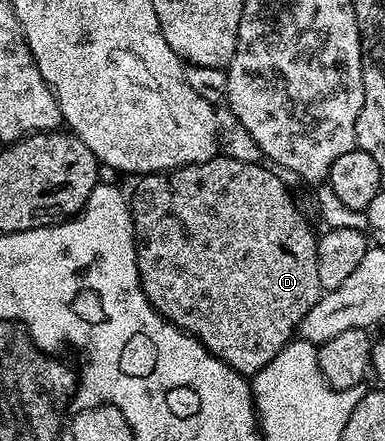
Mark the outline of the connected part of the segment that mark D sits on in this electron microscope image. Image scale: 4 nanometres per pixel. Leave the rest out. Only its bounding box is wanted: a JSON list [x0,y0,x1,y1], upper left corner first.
[129,155,322,379]

